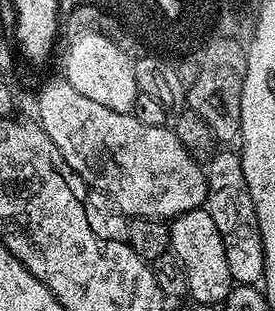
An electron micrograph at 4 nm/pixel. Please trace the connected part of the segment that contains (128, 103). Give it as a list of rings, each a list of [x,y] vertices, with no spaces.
[[[78,35],[71,40],[68,52],[64,55],[63,78],[83,97],[90,97],[116,113],[129,113],[136,106],[136,82],[134,81],[134,69],[130,69],[130,63],[125,59],[122,49],[114,45],[106,37],[97,35]]]

